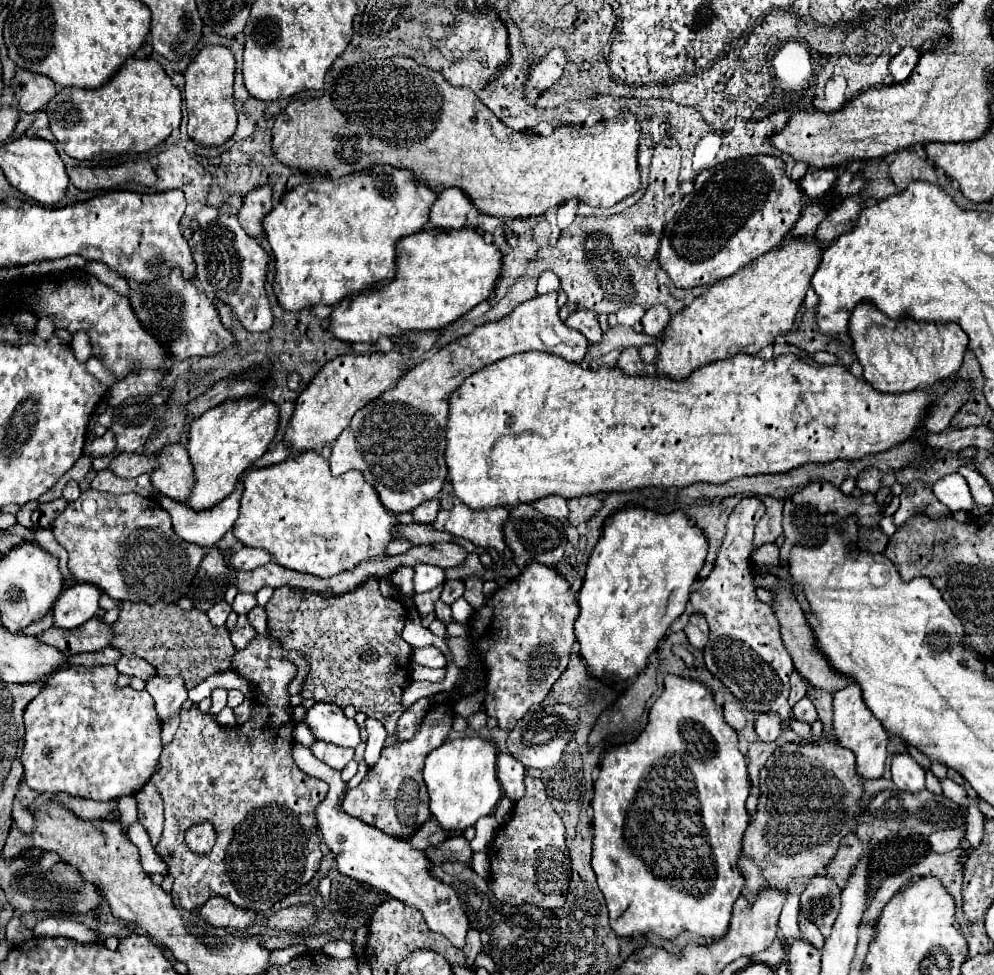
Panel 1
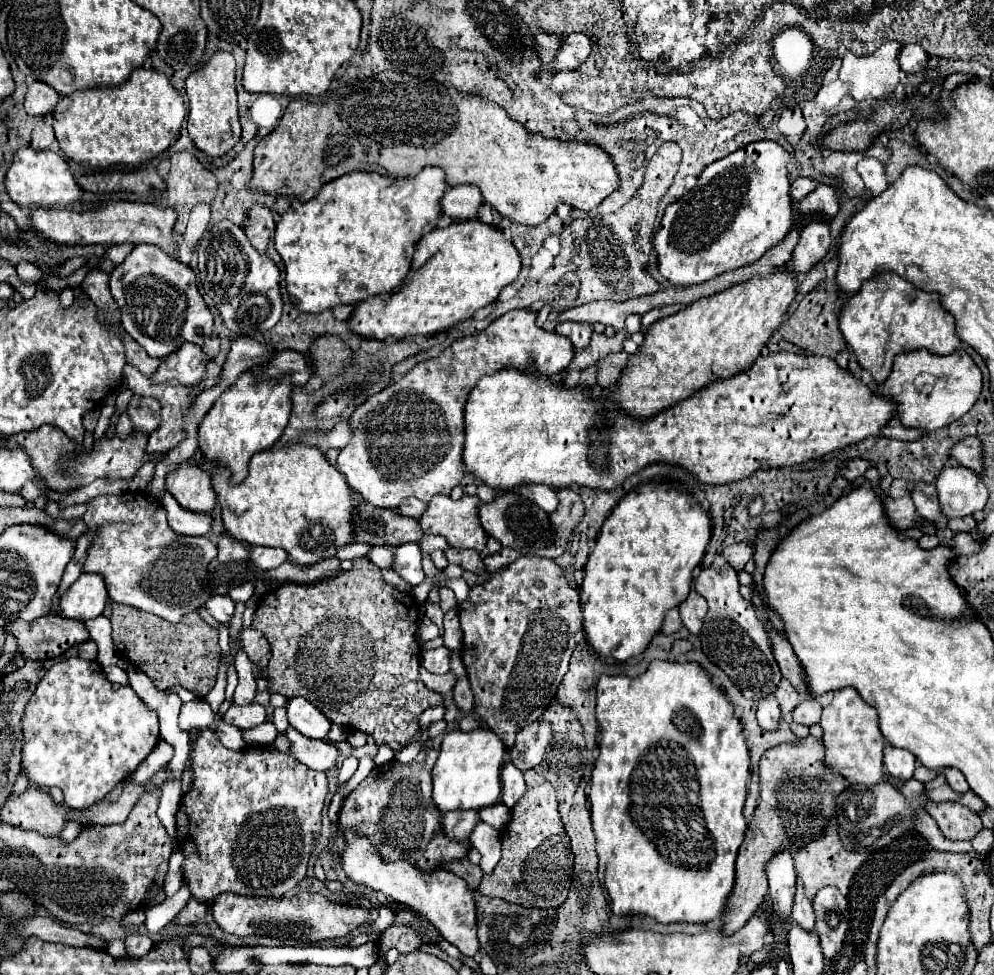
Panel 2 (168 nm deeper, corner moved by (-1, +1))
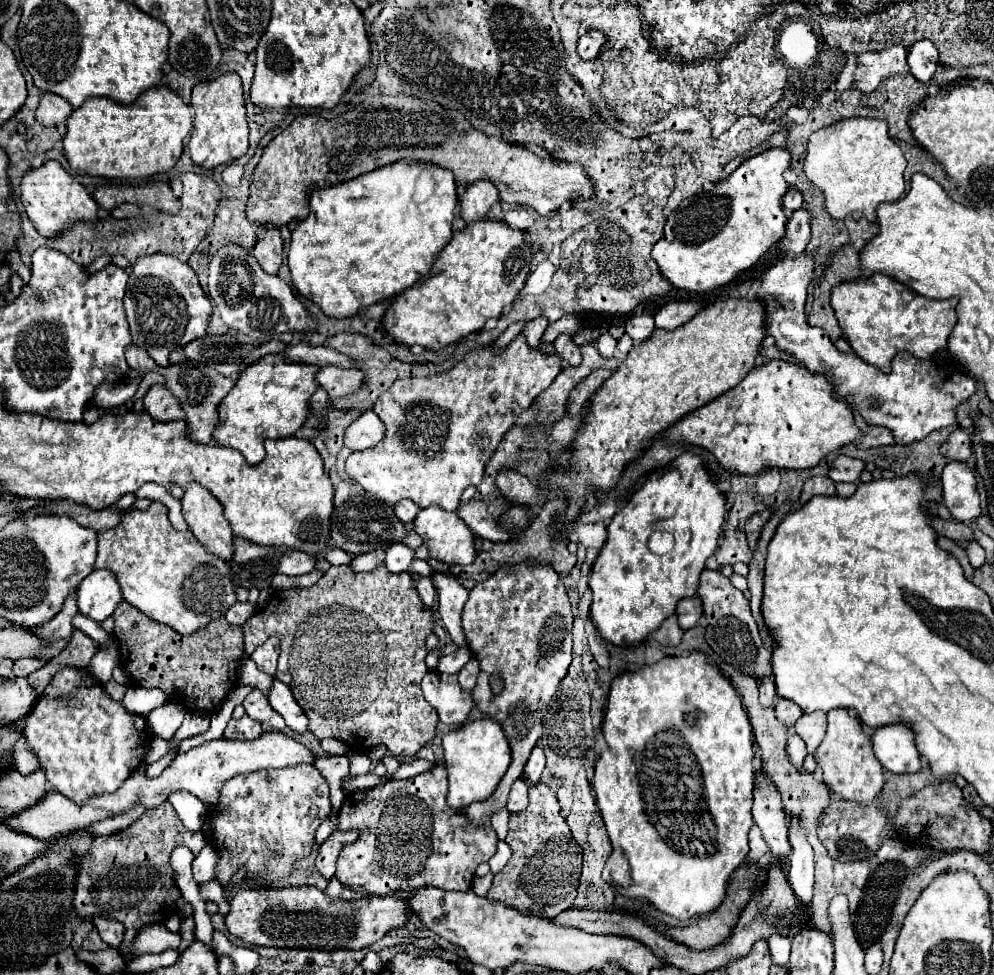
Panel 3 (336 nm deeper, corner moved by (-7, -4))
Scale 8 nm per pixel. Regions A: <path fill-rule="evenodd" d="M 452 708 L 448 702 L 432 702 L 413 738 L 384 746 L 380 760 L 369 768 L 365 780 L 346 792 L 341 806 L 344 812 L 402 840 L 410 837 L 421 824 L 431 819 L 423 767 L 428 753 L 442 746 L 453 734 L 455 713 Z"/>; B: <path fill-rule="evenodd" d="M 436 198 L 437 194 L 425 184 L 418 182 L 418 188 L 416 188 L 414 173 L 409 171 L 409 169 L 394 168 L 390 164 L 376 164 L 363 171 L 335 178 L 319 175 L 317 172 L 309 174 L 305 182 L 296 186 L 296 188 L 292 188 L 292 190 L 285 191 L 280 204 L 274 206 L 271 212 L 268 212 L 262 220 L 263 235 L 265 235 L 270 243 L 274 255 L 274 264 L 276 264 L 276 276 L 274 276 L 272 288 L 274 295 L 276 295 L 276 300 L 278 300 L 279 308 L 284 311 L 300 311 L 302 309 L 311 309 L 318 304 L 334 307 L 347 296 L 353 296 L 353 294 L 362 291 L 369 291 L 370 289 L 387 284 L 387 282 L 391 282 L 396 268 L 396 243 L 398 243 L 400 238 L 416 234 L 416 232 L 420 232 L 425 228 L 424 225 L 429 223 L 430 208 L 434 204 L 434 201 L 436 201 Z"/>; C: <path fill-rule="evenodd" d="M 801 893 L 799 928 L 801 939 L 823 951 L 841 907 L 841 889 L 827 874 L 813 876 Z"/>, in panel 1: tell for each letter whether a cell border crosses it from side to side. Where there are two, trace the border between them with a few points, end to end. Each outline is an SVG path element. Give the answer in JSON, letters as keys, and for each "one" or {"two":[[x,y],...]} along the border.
{"A":"one","B":"one","C":{"two":[[800,915],[809,919],[825,938]]}}

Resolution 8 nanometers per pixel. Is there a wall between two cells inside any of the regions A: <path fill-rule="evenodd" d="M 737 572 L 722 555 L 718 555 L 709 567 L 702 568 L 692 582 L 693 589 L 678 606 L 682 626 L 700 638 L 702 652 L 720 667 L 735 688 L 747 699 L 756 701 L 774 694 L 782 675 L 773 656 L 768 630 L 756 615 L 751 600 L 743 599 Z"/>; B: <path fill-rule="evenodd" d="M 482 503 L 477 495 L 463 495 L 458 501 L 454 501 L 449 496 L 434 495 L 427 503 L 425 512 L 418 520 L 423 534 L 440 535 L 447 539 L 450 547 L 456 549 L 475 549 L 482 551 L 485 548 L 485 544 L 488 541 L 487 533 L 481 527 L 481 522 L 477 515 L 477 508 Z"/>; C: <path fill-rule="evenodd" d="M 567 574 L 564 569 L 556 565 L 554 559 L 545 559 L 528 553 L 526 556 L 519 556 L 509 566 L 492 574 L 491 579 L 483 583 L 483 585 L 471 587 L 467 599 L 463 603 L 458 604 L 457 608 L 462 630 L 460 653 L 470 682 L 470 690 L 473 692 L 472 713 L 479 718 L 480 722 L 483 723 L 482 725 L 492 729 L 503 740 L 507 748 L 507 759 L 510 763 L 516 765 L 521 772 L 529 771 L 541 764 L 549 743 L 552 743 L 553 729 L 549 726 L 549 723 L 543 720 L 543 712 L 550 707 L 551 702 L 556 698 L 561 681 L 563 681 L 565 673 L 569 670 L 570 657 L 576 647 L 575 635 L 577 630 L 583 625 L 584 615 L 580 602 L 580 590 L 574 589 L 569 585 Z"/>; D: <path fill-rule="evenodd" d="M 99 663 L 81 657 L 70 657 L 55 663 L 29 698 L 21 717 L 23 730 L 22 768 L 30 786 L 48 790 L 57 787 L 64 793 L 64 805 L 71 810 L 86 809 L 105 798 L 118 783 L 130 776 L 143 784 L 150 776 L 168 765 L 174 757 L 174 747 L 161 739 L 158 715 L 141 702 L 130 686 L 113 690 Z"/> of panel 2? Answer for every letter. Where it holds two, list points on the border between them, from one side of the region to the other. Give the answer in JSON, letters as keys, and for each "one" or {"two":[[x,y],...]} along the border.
{"A":{"two":[[693,589],[705,599],[707,604],[699,635]]},"B":"one","C":{"two":[[541,718],[525,726],[515,736],[512,748],[507,750]]},"D":{"two":[[161,739],[142,759],[132,775]]}}

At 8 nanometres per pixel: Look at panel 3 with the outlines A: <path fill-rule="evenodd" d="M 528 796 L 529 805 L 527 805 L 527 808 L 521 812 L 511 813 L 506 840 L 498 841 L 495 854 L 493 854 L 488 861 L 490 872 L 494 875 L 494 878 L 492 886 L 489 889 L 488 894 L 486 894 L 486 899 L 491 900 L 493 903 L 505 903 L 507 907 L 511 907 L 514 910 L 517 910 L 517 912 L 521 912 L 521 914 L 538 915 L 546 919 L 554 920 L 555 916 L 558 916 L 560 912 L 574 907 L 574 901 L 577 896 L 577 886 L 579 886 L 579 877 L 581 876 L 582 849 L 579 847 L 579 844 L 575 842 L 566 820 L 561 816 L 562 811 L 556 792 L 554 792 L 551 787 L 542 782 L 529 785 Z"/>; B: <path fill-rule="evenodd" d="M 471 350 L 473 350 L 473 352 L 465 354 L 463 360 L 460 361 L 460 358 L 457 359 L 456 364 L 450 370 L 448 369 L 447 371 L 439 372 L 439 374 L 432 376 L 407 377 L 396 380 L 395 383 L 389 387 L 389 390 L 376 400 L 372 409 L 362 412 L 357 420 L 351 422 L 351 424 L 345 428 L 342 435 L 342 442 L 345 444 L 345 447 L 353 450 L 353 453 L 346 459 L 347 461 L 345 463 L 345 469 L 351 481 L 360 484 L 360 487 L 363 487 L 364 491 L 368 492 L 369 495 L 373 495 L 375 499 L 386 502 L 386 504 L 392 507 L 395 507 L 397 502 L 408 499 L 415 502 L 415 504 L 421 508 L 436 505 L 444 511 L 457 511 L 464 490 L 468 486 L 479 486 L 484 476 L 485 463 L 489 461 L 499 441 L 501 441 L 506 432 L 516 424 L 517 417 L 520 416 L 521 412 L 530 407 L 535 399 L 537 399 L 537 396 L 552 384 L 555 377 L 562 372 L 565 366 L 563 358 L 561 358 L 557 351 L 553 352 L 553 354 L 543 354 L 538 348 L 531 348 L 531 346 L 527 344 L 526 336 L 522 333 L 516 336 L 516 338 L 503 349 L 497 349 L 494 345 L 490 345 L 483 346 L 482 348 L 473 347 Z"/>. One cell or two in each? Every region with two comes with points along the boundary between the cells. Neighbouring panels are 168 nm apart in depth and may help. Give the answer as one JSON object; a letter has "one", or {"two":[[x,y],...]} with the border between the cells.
{"A":{"two":[[505,840],[511,850],[511,854],[503,867],[494,875]]},"B":{"two":[[372,409],[383,425],[382,437],[374,445],[353,451]]}}

